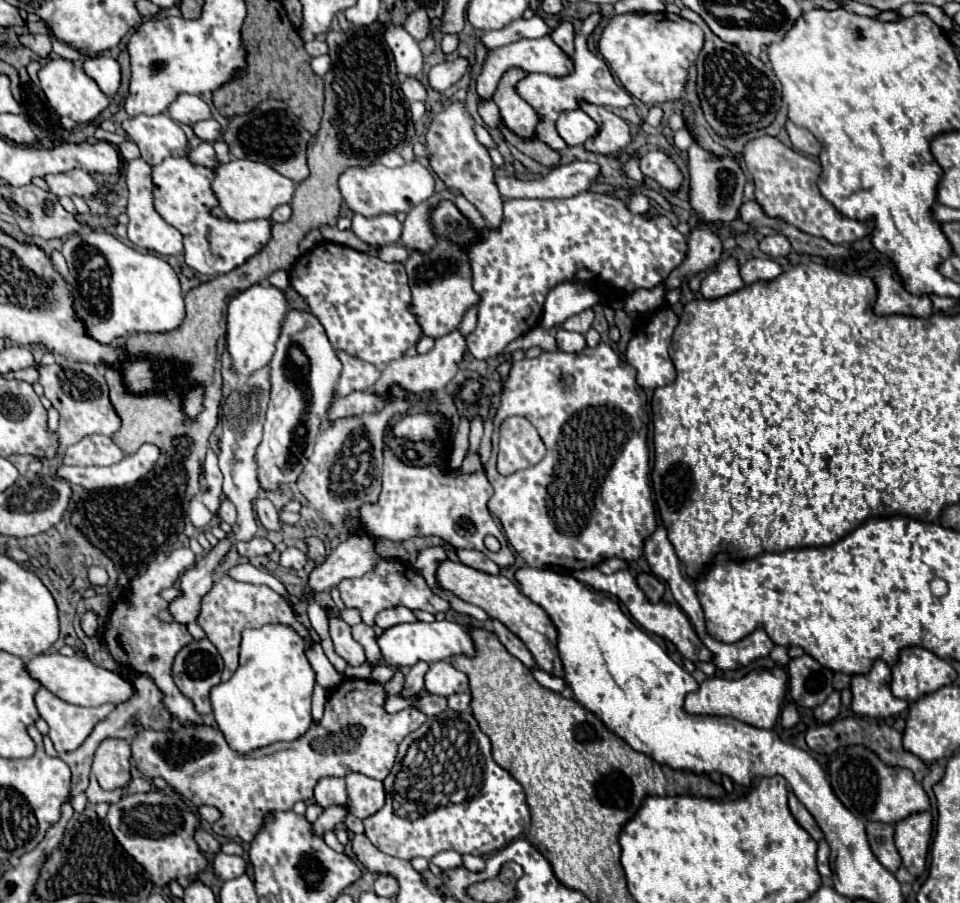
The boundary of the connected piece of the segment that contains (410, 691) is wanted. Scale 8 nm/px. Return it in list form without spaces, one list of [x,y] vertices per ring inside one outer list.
[[[418,661],[414,667],[410,667],[406,671],[406,681],[404,681],[404,691],[402,697],[414,697],[424,689],[424,675],[426,675],[428,663],[426,661]]]

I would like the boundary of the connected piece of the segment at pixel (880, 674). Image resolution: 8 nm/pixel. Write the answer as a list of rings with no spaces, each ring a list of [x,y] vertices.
[[[876,661],[870,673],[852,677],[852,711],[866,717],[896,717],[908,709],[908,703],[890,693],[890,667],[884,661]]]

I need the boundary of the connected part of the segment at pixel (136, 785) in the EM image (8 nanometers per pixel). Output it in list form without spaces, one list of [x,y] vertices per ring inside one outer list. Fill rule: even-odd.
[[[144,778],[131,779],[128,784],[128,793],[147,793],[151,790],[151,784]]]

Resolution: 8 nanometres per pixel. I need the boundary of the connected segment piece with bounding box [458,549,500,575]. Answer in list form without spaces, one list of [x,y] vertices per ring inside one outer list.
[[[460,549],[460,551],[458,551],[458,557],[460,557],[460,561],[462,561],[464,565],[468,565],[468,567],[472,567],[472,569],[478,569],[478,571],[482,571],[482,573],[490,573],[490,575],[498,575],[498,573],[500,573],[500,567],[498,567],[492,559],[488,559],[484,553],[480,553],[480,551]]]

